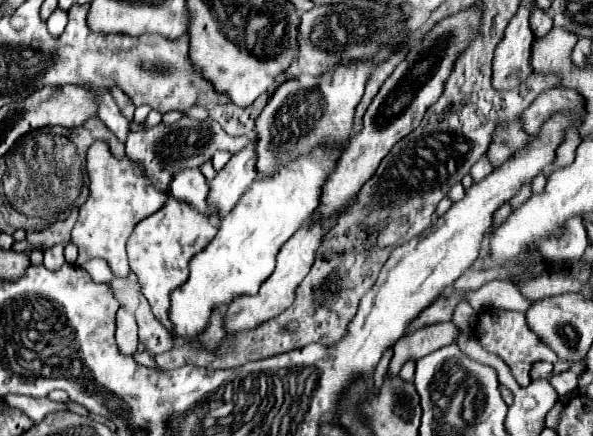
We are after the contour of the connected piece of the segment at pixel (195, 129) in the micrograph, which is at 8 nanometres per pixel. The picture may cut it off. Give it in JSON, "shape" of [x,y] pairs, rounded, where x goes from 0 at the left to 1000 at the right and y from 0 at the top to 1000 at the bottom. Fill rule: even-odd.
{"shape":[[[305,268],[298,282],[292,287],[265,287],[251,300],[234,300],[234,305],[218,305],[214,323],[211,323],[211,351],[221,365],[231,365],[245,392],[248,406],[258,415],[258,429],[278,438],[285,433],[285,420],[292,415],[292,401],[309,392],[309,388],[322,388],[322,383],[339,383],[346,369],[352,369],[359,360],[363,346],[386,346],[396,351],[400,342],[410,342],[420,328],[417,314],[390,314],[376,300],[376,291],[359,278],[359,273],[346,273],[346,278],[322,278],[319,268]]]}

